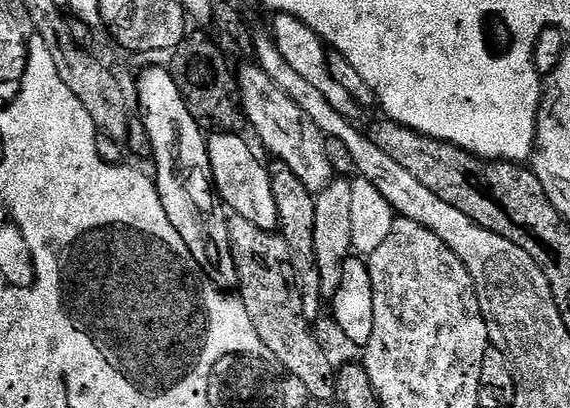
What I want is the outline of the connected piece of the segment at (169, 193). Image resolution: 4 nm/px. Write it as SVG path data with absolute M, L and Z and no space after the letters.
M166 67L147 68L140 74L137 116L145 130L149 130L149 142L153 142L153 176L165 214L169 214L169 222L173 222L173 230L181 234L185 246L189 246L189 254L197 258L203 273L218 288L234 289L239 279L229 242L229 212L215 191L208 137L193 114L189 114L189 106L185 106L185 98Z

